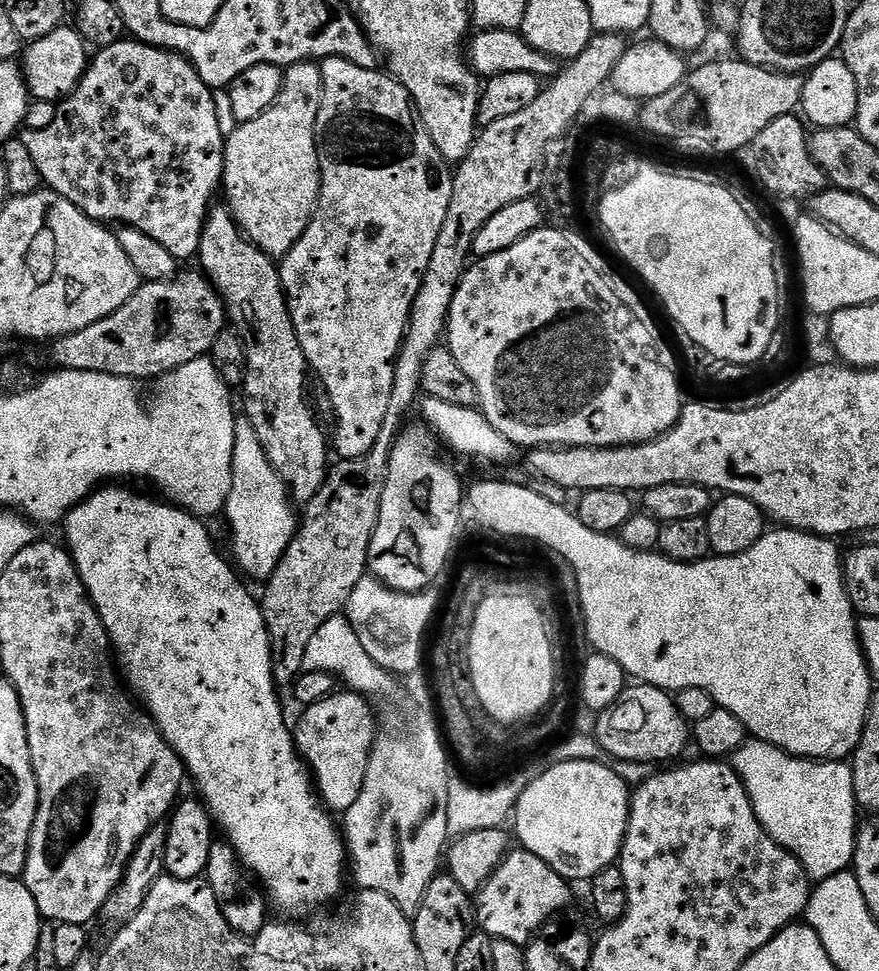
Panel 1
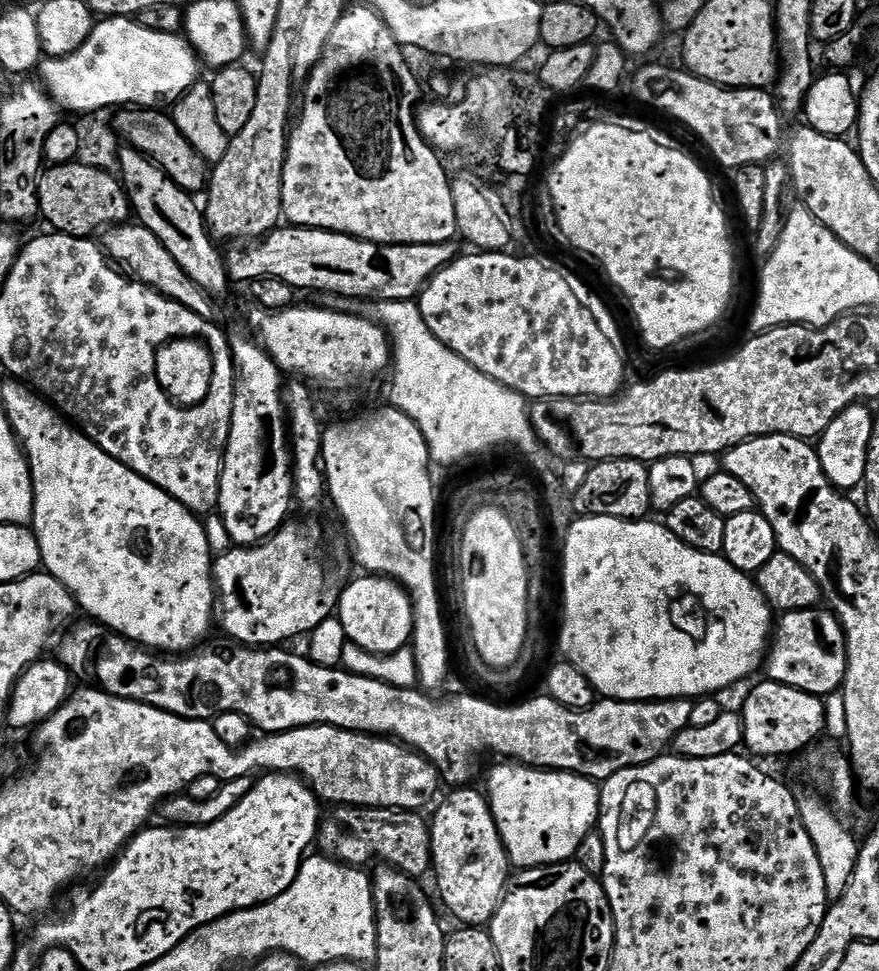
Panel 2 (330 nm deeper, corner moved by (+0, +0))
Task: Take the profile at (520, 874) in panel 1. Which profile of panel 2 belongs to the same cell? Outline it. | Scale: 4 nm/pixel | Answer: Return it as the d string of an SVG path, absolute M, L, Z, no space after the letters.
M460 786L452 792L444 801L439 801L440 809L436 817L431 817L432 825L432 868L434 876L436 872L436 884L440 887L440 896L444 904L460 919L464 926L488 926L491 925L498 906L504 901L504 893L510 887L510 861L508 851L500 837L500 830L496 825L496 819L492 813L492 806L488 802L487 795L480 792L476 786Z

